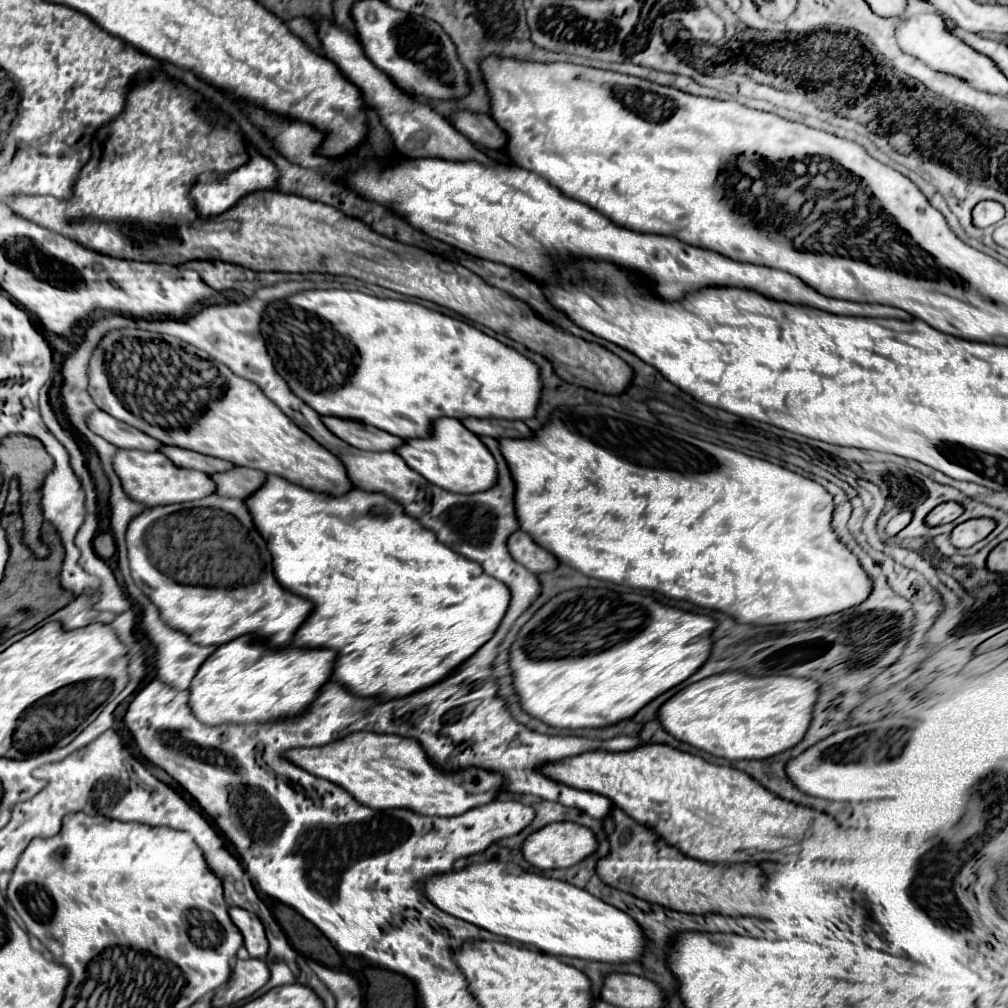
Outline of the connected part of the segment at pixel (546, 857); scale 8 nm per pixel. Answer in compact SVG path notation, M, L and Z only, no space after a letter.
M550 823L546 827L542 827L540 831L532 833L522 847L524 859L542 869L542 871L550 871L550 869L568 869L574 867L576 863L580 863L582 859L590 857L594 851L598 849L598 841L594 837L594 833L588 827L582 827L578 823Z

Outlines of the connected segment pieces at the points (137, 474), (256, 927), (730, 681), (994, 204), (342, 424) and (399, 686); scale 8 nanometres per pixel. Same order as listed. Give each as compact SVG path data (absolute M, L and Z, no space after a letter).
M120 449L114 457L114 469L122 479L122 487L130 499L146 505L170 505L170 503L186 503L194 499L202 499L216 493L216 483L210 475L202 471L188 471L170 463L164 453L150 453L150 451L134 451L134 449Z
M230 907L230 917L236 923L236 927L240 929L240 933L244 935L244 945L246 945L250 957L264 959L268 953L268 939L266 939L262 921L254 913L250 913L242 907Z
M730 671L688 685L660 709L662 727L692 747L728 761L766 759L798 745L812 721L818 683L800 677L748 677Z
M980 201L972 209L972 221L976 227L990 227L1004 217L1004 207L998 201Z
M322 417L322 421L334 435L362 451L396 451L400 445L404 445L404 439L388 435L386 431L370 427L366 423L338 417Z
M268 475L268 479L270 479L270 483L266 483L266 487L262 487L262 491L258 491L258 495L254 495L254 499L246 499L246 505L250 507L254 525L258 527L258 531L262 531L262 537L268 541L278 583L282 587L286 587L288 591L314 603L312 615L296 631L292 645L294 647L308 647L308 649L318 647L318 649L336 651L338 661L334 665L332 679L338 681L340 685L344 685L350 693L354 693L358 697L380 697L384 701L412 695L420 689L426 689L426 687L442 681L442 677L446 679L454 669L458 669L466 659L470 659L470 655L474 655L486 641L492 639L492 635L496 633L498 625L508 609L510 589L504 583L500 583L498 579L486 575L484 569L478 567L476 561L464 559L462 555L454 553L450 547L440 543L432 531L426 531L418 521L414 521L414 517L408 517L396 501L392 501L390 497L386 497L382 493L366 493L360 487L352 489L344 497L330 497L330 495L316 493L316 491L304 489L300 485L294 485L294 483L280 479L276 475Z

